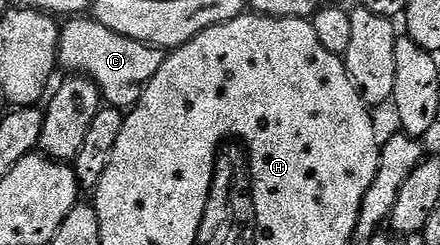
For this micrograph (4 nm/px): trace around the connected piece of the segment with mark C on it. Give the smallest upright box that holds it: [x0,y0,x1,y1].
[58,16,163,108]

